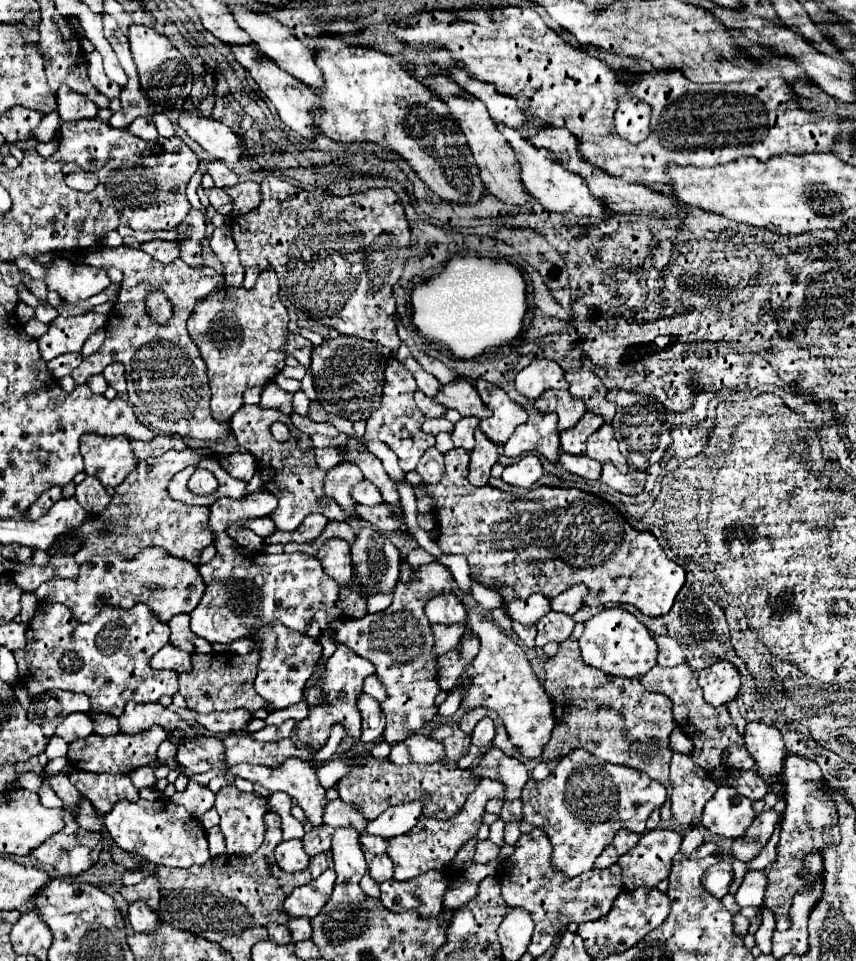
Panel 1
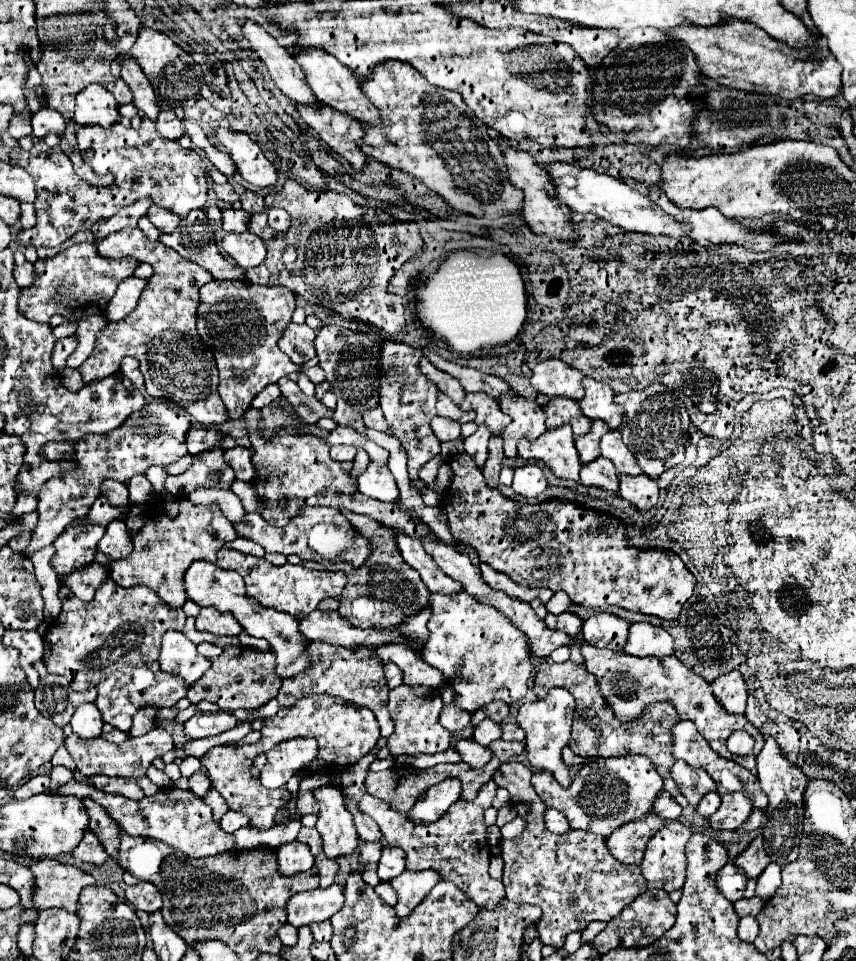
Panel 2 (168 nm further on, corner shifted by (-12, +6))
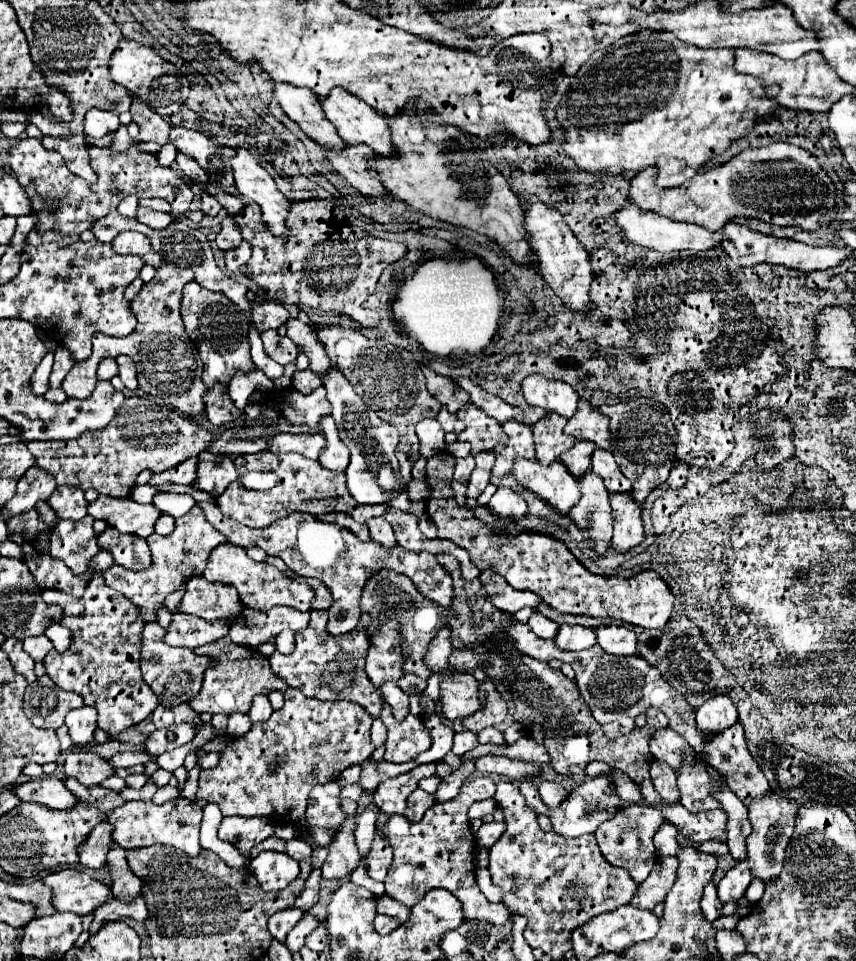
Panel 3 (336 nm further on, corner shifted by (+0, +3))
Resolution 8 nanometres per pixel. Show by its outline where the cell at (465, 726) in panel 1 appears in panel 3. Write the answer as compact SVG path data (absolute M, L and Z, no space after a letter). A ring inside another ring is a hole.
M491 681L487 683L481 683L483 687L483 707L469 715L467 719L459 719L459 721L447 721L445 723L453 729L453 731L473 731L473 733L479 733L481 729L485 727L491 727L491 725L499 725L505 715L507 715L507 703L505 699L499 695L499 691L495 689L495 685Z

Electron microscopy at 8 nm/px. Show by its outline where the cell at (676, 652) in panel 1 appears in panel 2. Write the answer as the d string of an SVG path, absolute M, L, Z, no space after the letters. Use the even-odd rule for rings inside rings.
M649 622L631 624L631 632L625 644L625 652L631 656L669 656L673 654L673 638L667 630L651 626Z

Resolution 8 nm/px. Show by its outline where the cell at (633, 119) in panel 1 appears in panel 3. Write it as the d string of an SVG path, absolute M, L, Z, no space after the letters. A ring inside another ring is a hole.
M637 31L633 35L625 35L621 41L597 51L591 55L591 59L587 63L581 65L581 69L571 77L571 85L569 89L563 93L561 97L561 103L559 103L559 109L557 109L557 119L559 123L567 129L565 133L565 139L567 143L563 145L563 151L575 159L575 163L585 169L585 171L593 171L593 173L637 173L641 171L643 167L649 167L649 165L655 165L659 167L659 175L657 175L657 183L659 187L677 187L681 183L685 183L687 179L691 179L697 169L707 163L711 157L723 153L731 141L743 137L757 119L761 119L763 115L769 115L773 113L779 105L777 103L771 103L765 99L763 95L763 89L759 85L759 81L755 77L749 77L749 75L741 75L741 73L735 73L733 69L733 51L715 51L715 53L705 53L705 49L699 49L699 47L693 47L693 45L681 45L681 53L679 53L679 59L675 59L675 45L661 45L661 41L657 39L657 33L653 31Z

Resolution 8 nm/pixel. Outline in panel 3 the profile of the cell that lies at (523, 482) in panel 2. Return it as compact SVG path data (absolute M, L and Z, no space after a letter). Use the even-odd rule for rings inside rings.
M499 487L489 501L489 507L493 513L511 517L513 521L523 517L523 513L527 511L527 503L525 503L521 491L513 491L509 487Z

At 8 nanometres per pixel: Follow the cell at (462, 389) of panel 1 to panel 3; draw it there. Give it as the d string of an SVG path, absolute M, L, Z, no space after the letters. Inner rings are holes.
M473 403L463 405L455 415L465 423L465 431L461 431L457 435L457 439L459 441L469 441L473 455L477 455L479 451L493 449L505 435L501 425L499 425L499 421L489 417L489 415L485 415Z

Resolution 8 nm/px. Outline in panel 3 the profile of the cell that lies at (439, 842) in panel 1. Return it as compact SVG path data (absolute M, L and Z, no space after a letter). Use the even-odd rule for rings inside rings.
M481 775L467 779L455 799L427 809L419 823L407 821L405 815L385 815L383 811L377 811L377 831L391 843L395 855L385 877L385 893L407 907L413 907L419 899L423 899L425 891L441 887L451 891L463 903L465 919L503 925L509 919L509 911L503 903L491 903L475 883L475 835L467 817L467 811L475 801L491 799L493 795L493 779Z

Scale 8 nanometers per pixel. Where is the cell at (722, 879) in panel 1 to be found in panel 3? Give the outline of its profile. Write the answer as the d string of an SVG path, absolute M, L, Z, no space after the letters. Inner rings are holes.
M709 881L705 887L703 899L701 899L701 909L703 909L703 915L707 915L707 919L711 919L711 921L715 921L723 911L723 903L717 897L717 885L713 881Z

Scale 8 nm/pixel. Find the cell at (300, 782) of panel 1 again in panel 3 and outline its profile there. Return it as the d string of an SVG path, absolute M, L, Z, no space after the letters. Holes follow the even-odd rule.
M364 794L357 802L358 808L354 816L349 816L341 827L335 831L335 837L327 845L327 859L321 867L325 879L343 879L347 877L359 863L359 853L355 845L355 825L360 811L373 799L374 794Z

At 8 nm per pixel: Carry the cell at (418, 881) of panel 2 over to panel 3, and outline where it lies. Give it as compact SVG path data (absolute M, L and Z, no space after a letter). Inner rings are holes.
M377 915L375 917L375 931L377 933L391 933L393 929L397 929L399 927L399 923L397 923L397 919L395 917L389 917L389 915Z

